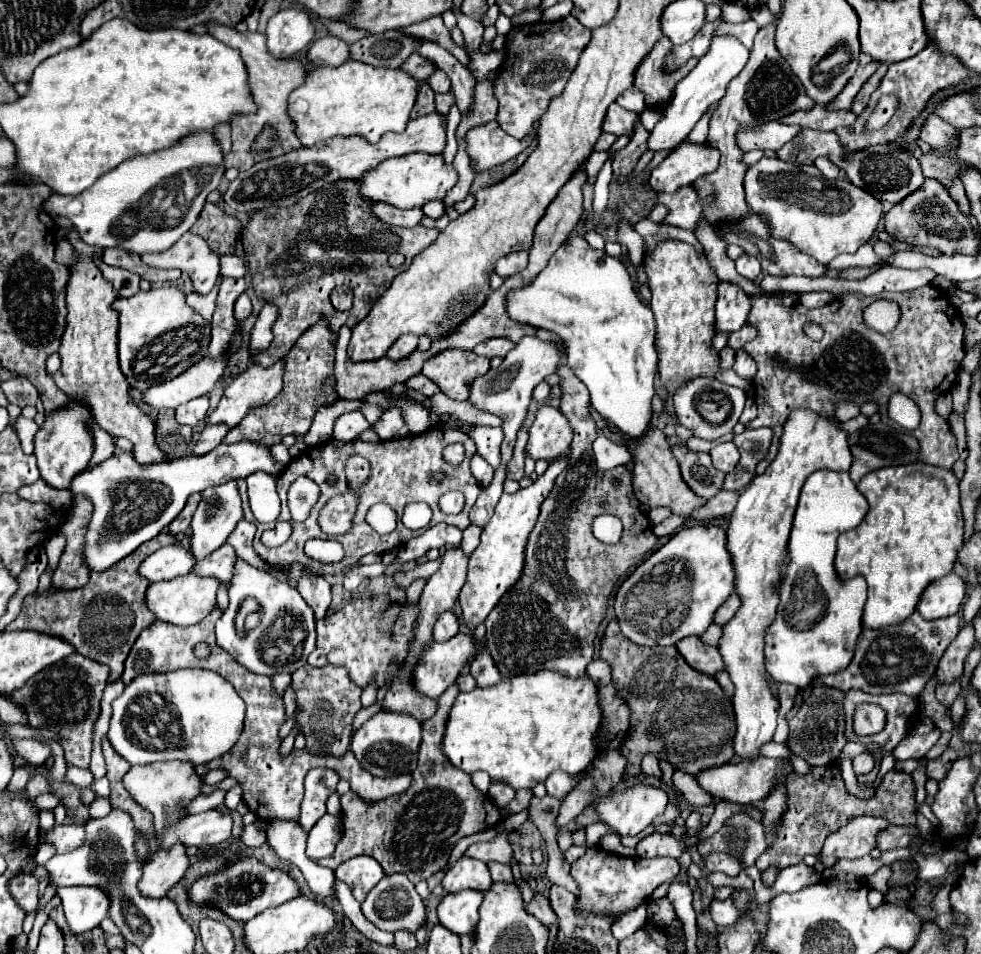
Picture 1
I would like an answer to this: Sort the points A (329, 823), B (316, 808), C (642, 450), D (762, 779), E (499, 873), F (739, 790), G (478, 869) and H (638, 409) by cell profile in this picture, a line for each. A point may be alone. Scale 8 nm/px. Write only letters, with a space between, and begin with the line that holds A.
A
B
C
D F
E
G
H

